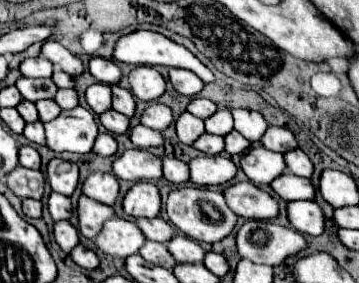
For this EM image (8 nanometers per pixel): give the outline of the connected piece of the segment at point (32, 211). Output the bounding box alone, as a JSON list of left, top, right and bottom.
[22,199,42,217]

